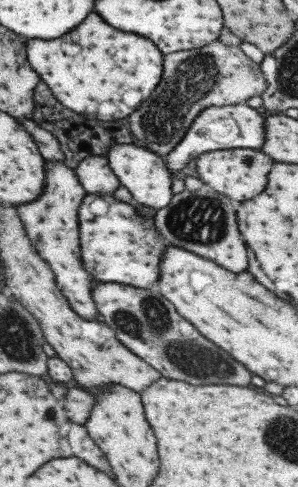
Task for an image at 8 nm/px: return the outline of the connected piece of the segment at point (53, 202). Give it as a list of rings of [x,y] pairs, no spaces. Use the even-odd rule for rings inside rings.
[[[46,162],[46,188],[36,200],[18,205],[16,209],[34,250],[54,273],[56,285],[67,298],[72,311],[82,319],[95,320],[99,313],[90,288],[92,276],[80,264],[82,250],[78,240],[78,209],[86,195],[75,169],[63,162]]]

